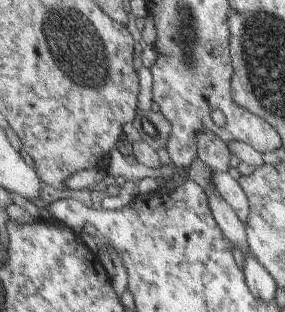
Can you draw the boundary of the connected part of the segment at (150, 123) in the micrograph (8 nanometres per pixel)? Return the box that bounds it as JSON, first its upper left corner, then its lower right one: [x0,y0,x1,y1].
[131,109,171,150]

